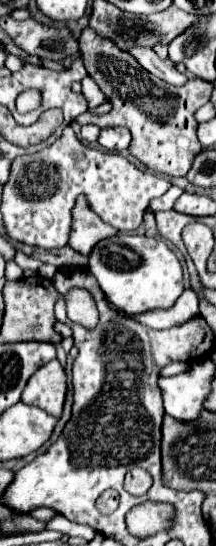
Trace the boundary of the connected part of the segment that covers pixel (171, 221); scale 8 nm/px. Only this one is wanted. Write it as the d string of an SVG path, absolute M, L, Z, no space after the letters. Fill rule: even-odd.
M159 211L155 213L155 219L157 219L157 229L159 229L159 235L169 239L177 249L181 249L185 253L185 245L183 245L183 239L179 237L183 227L187 223L193 223L197 221L195 217L189 217L189 215L183 215L183 213L177 213L177 211Z

